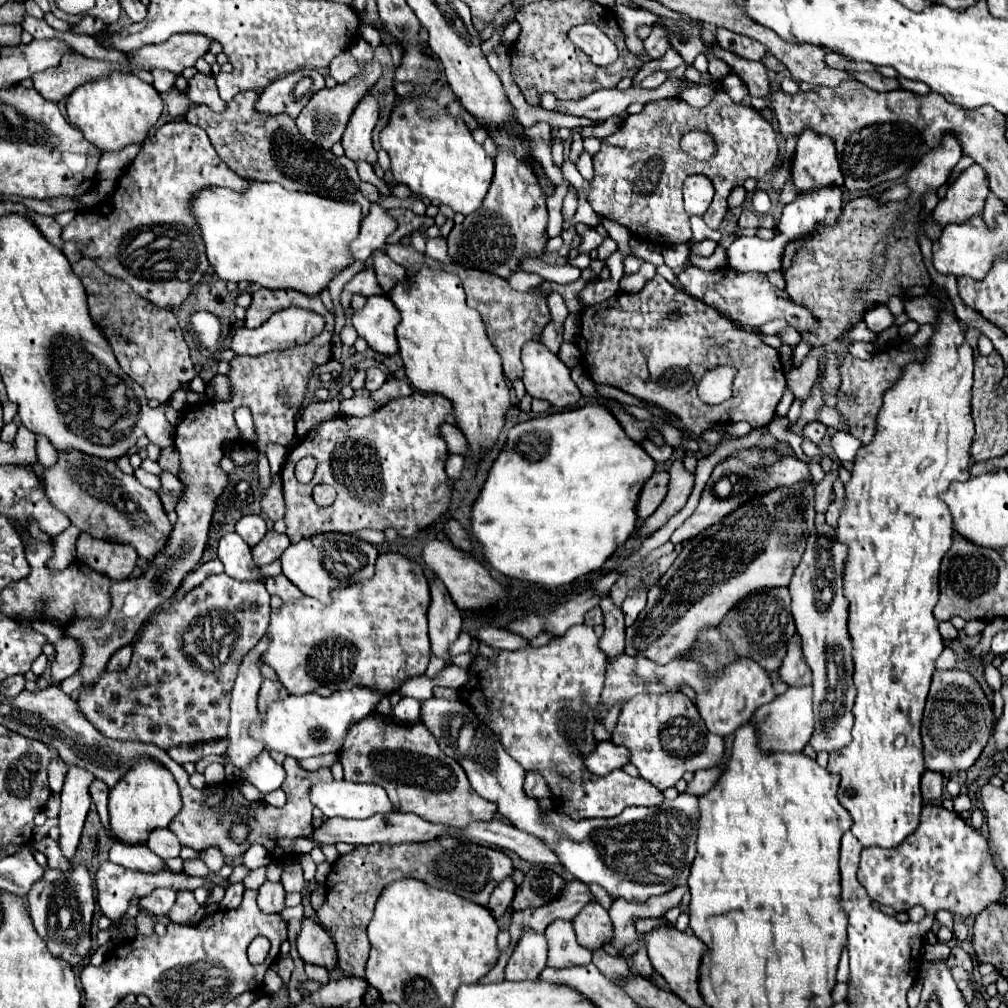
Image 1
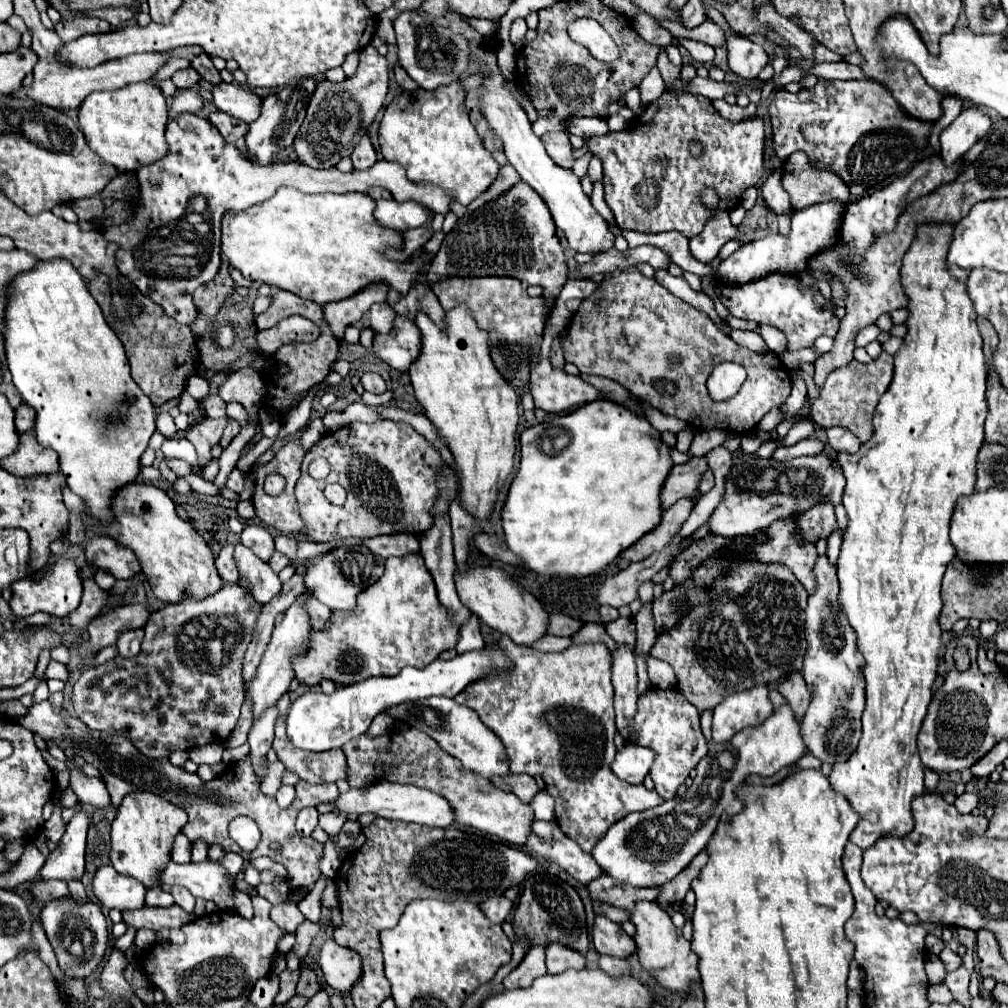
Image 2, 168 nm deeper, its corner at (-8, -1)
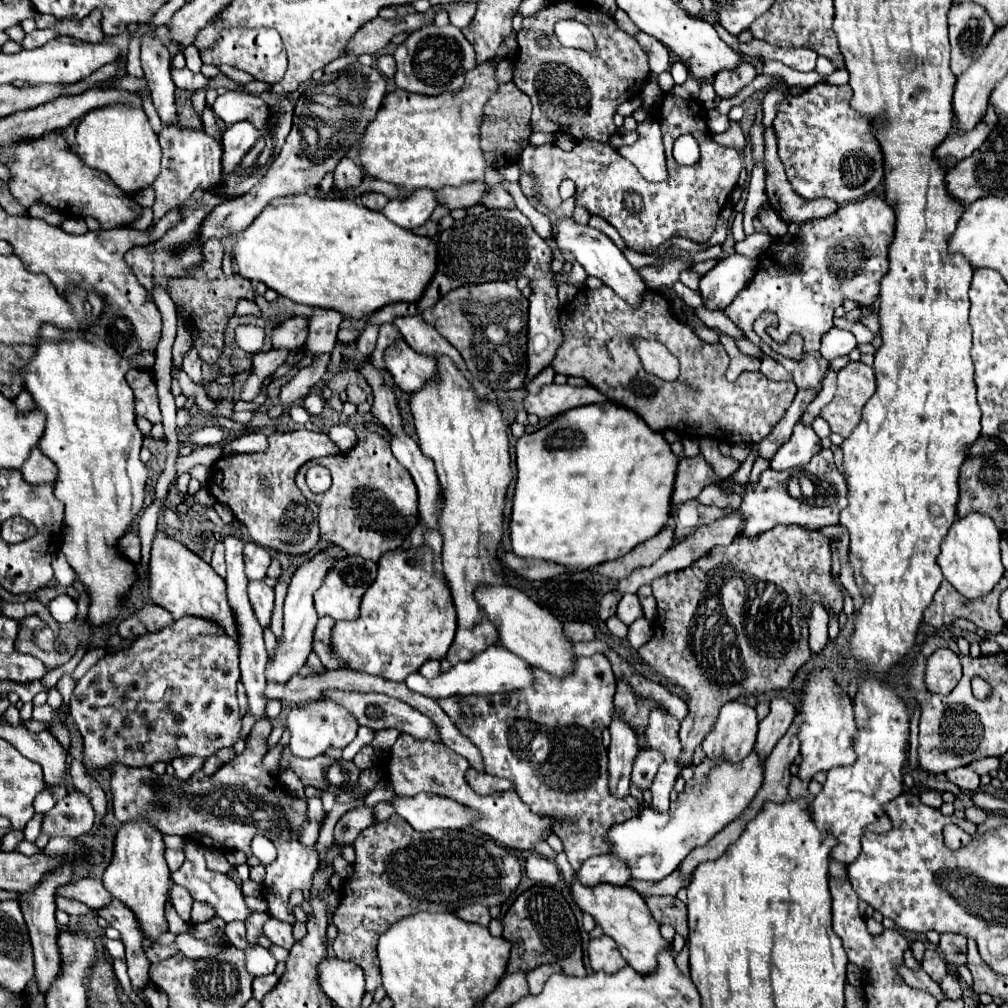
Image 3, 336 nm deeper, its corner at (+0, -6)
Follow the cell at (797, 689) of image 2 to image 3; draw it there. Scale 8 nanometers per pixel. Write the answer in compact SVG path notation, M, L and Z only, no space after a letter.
M776 696L770 702L770 714L760 722L758 728L758 740L756 740L756 750L762 754L762 758L768 758L780 736L786 734L790 724L794 722L796 708L782 696Z

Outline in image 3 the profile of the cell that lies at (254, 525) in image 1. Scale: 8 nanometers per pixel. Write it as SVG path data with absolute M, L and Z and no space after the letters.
M244 542L244 564L248 580L262 580L266 576L266 568L270 566L270 554L256 542Z

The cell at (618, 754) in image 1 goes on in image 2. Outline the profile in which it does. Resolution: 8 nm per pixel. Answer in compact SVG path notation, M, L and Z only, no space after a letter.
M628 745L616 753L612 769L616 777L632 785L640 785L644 783L644 777L650 773L654 757L656 753L652 749L646 749L640 745Z

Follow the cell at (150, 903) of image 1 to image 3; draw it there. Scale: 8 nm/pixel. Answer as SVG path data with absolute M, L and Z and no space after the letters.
M174 886L172 890L170 890L170 902L172 902L172 906L176 908L176 912L178 912L178 916L182 918L182 920L190 920L190 910L192 910L192 896L188 894L188 890L186 888L180 888L180 886Z

